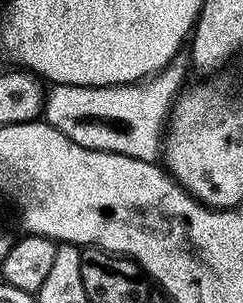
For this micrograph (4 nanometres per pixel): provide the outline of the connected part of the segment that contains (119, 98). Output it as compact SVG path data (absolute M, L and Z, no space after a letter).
M181 50L161 72L137 84L110 84L96 88L56 84L46 93L43 116L47 123L81 146L155 162L161 156L161 139L171 105L185 86L187 72L189 56Z

